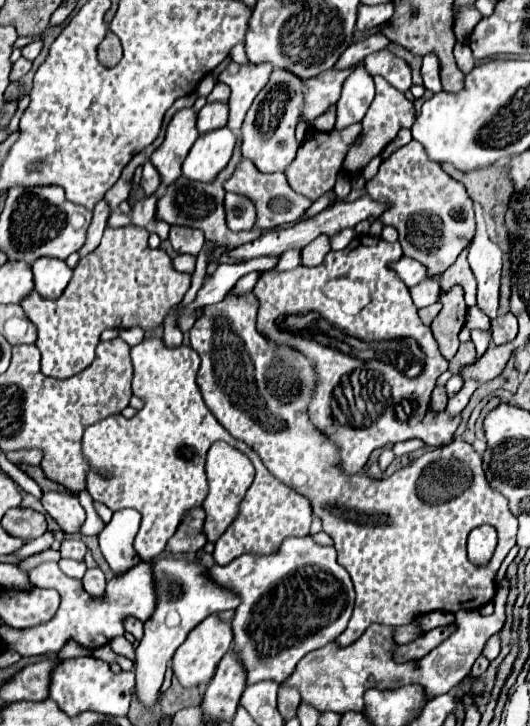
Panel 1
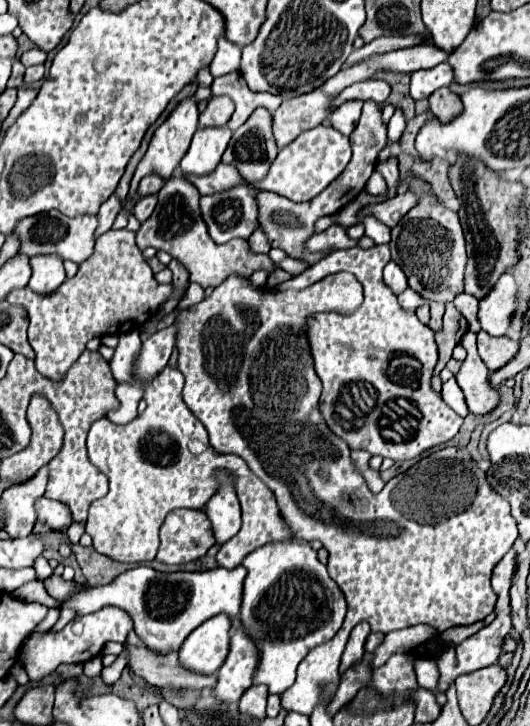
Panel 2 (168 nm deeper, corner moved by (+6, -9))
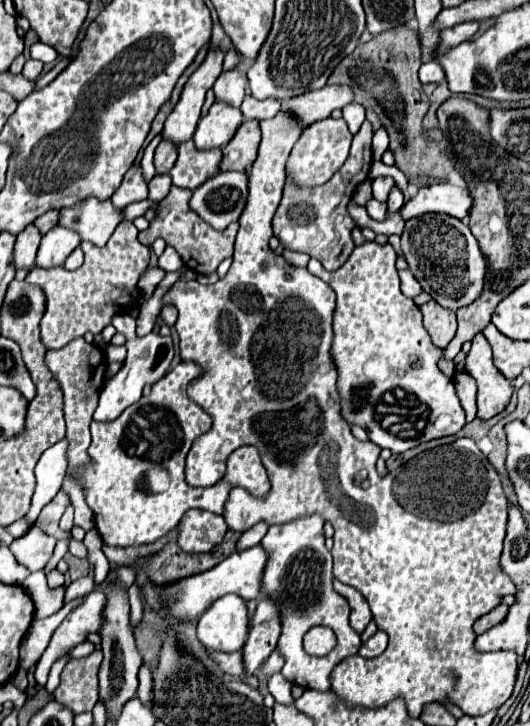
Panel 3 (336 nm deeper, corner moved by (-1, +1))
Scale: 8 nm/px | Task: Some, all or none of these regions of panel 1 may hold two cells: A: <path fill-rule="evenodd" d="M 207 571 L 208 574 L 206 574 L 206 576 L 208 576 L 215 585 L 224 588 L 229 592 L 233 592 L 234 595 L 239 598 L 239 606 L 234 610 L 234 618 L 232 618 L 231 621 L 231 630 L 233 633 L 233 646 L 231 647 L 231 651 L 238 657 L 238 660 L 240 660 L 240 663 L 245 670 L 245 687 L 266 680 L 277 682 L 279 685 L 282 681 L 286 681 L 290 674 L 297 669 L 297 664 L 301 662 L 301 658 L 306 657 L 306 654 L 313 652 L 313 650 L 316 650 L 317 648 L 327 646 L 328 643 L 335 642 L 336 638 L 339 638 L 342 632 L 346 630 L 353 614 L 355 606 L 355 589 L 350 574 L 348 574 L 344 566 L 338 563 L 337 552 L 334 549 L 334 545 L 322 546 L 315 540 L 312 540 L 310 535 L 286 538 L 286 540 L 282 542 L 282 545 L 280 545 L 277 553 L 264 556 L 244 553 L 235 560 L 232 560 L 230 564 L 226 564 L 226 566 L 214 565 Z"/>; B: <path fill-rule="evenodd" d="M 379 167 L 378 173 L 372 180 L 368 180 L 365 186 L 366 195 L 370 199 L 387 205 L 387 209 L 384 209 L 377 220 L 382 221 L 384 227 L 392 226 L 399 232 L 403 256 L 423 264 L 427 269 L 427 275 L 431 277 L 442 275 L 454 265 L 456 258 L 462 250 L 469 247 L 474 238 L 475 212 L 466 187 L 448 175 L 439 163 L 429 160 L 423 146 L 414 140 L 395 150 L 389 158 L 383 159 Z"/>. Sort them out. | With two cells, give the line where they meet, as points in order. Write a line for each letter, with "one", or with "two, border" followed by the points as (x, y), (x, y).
A: one
B: one

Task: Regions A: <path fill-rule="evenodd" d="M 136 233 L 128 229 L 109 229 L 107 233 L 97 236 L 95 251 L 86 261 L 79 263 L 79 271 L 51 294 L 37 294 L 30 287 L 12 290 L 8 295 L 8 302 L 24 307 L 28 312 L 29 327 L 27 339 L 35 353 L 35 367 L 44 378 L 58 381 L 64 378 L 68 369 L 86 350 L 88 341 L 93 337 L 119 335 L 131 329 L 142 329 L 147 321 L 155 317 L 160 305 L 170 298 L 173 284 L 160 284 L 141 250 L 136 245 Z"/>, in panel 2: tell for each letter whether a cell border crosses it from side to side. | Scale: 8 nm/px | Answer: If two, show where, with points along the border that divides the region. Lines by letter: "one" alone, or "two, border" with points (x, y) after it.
A: one

